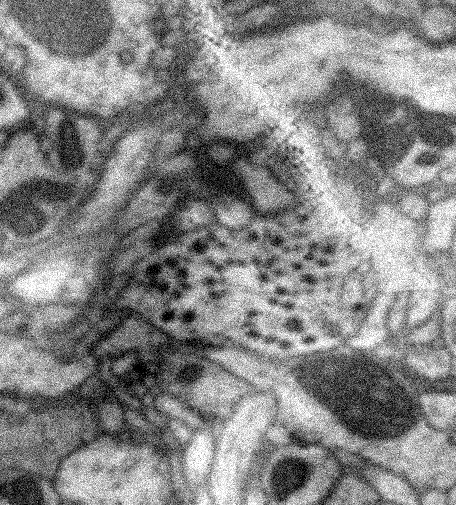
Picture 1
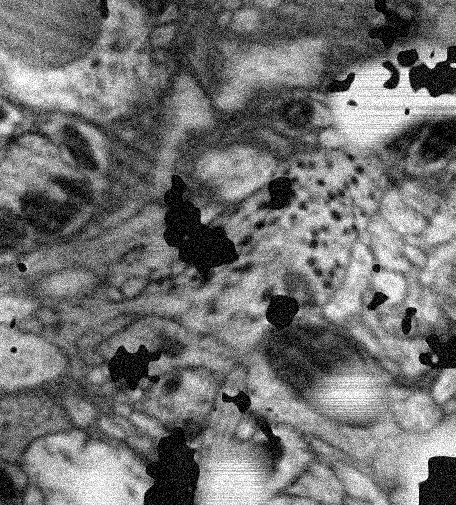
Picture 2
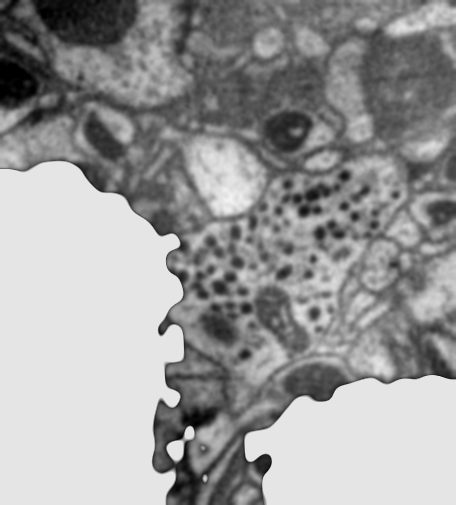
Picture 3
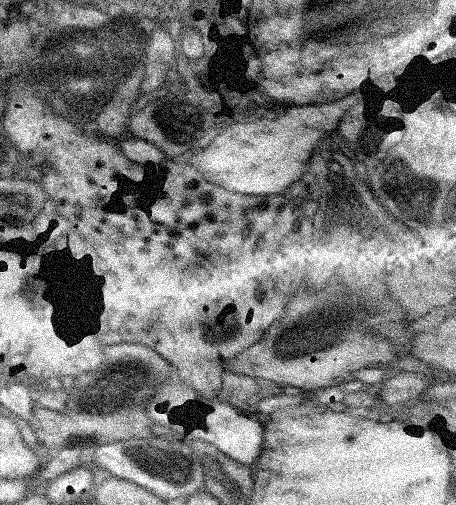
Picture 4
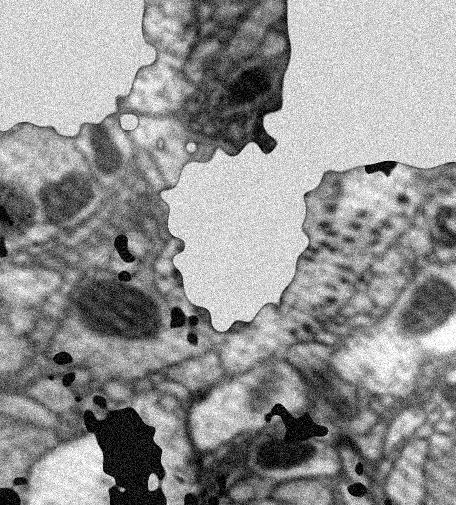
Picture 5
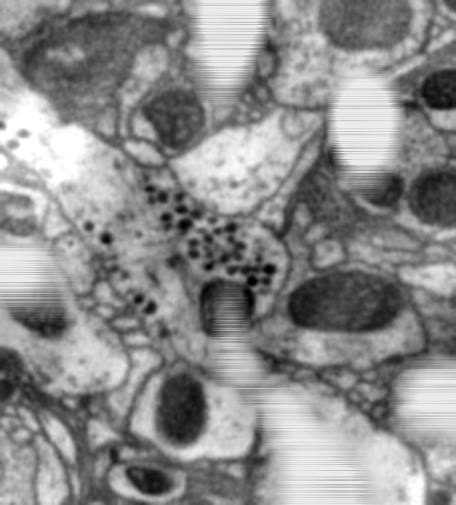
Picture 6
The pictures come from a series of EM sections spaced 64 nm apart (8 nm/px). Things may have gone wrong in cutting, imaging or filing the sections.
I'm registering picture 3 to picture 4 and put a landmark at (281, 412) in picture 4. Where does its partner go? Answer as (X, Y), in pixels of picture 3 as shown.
(167, 418)

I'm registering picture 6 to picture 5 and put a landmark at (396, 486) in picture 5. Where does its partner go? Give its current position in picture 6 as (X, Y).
(61, 485)

